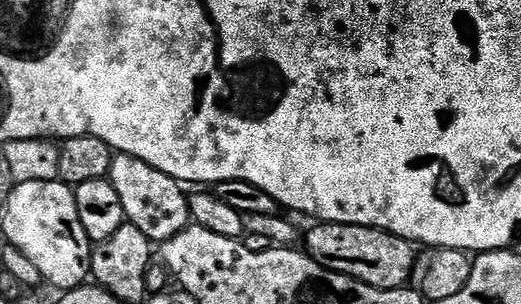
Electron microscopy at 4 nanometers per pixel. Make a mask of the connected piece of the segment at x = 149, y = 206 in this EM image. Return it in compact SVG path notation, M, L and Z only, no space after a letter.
M116 153L112 156L108 179L114 185L114 193L118 193L118 201L122 201L125 220L142 229L153 244L164 244L190 225L185 188L174 177L154 169L154 165L146 165L146 161L133 155Z

